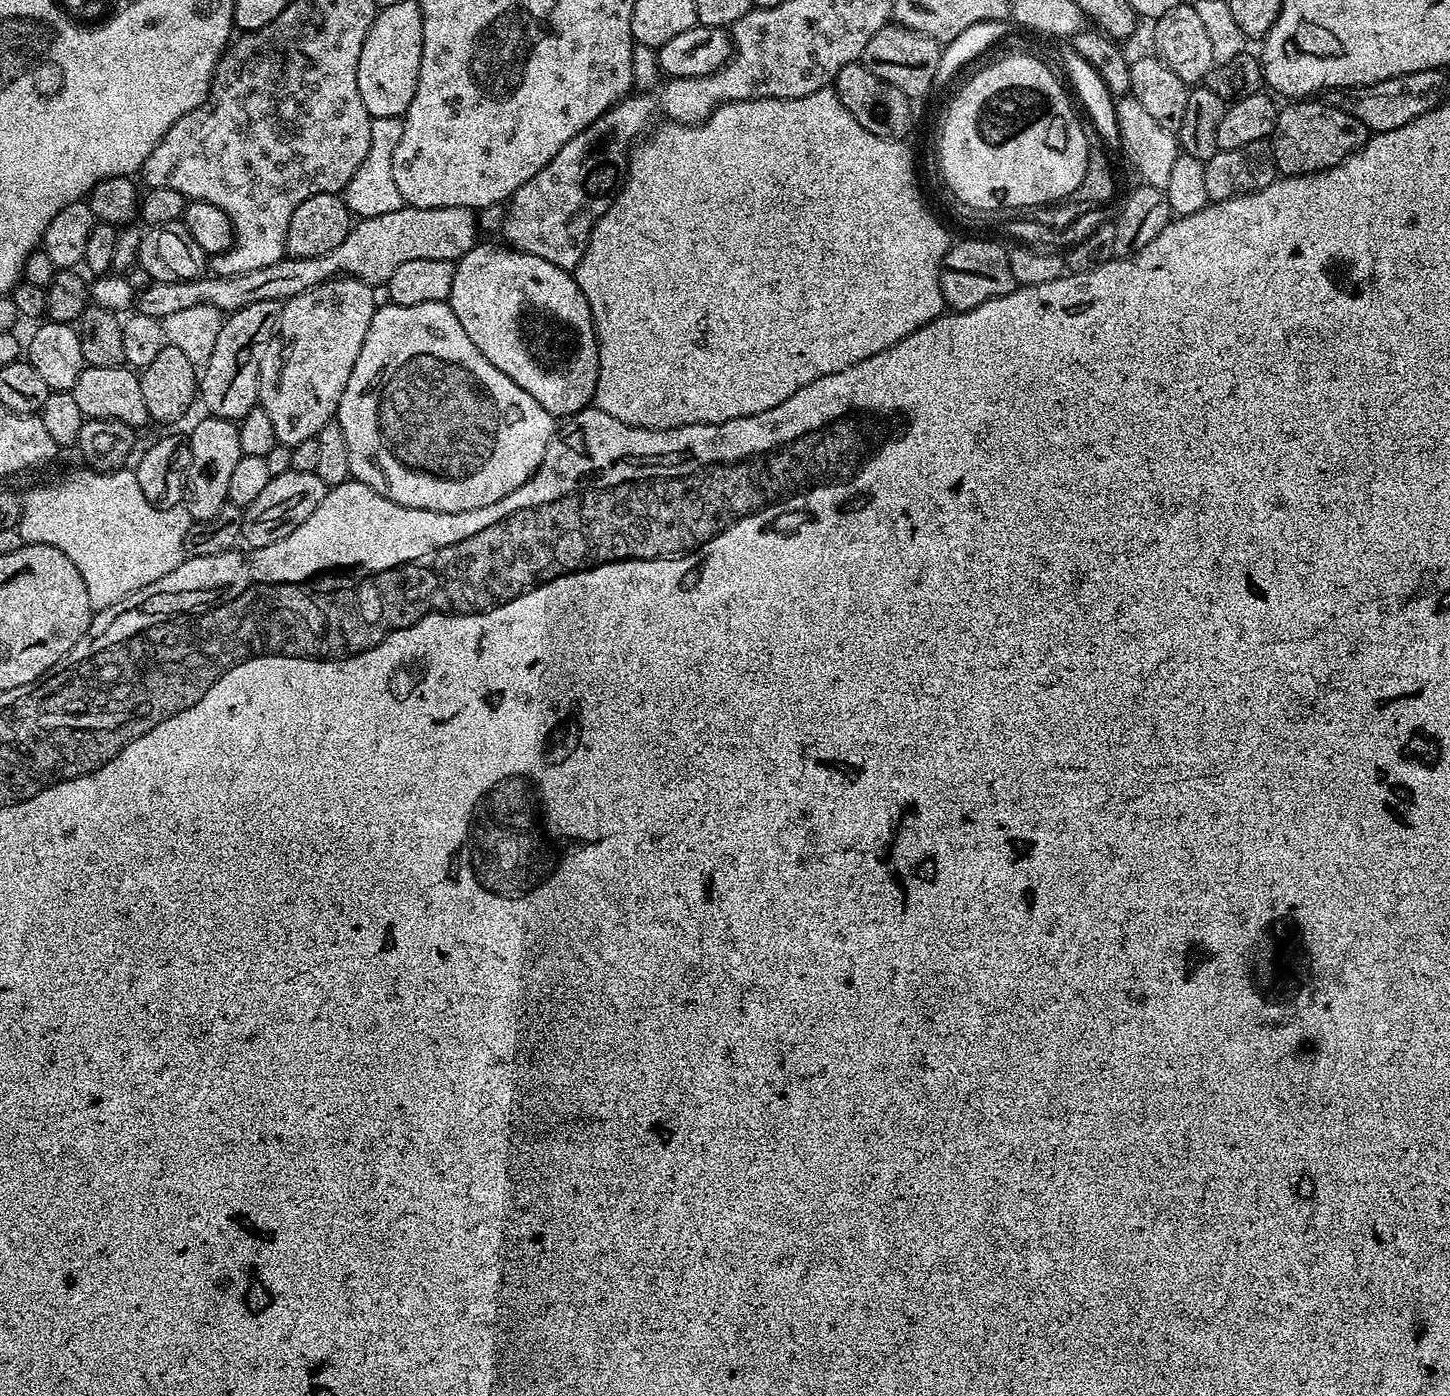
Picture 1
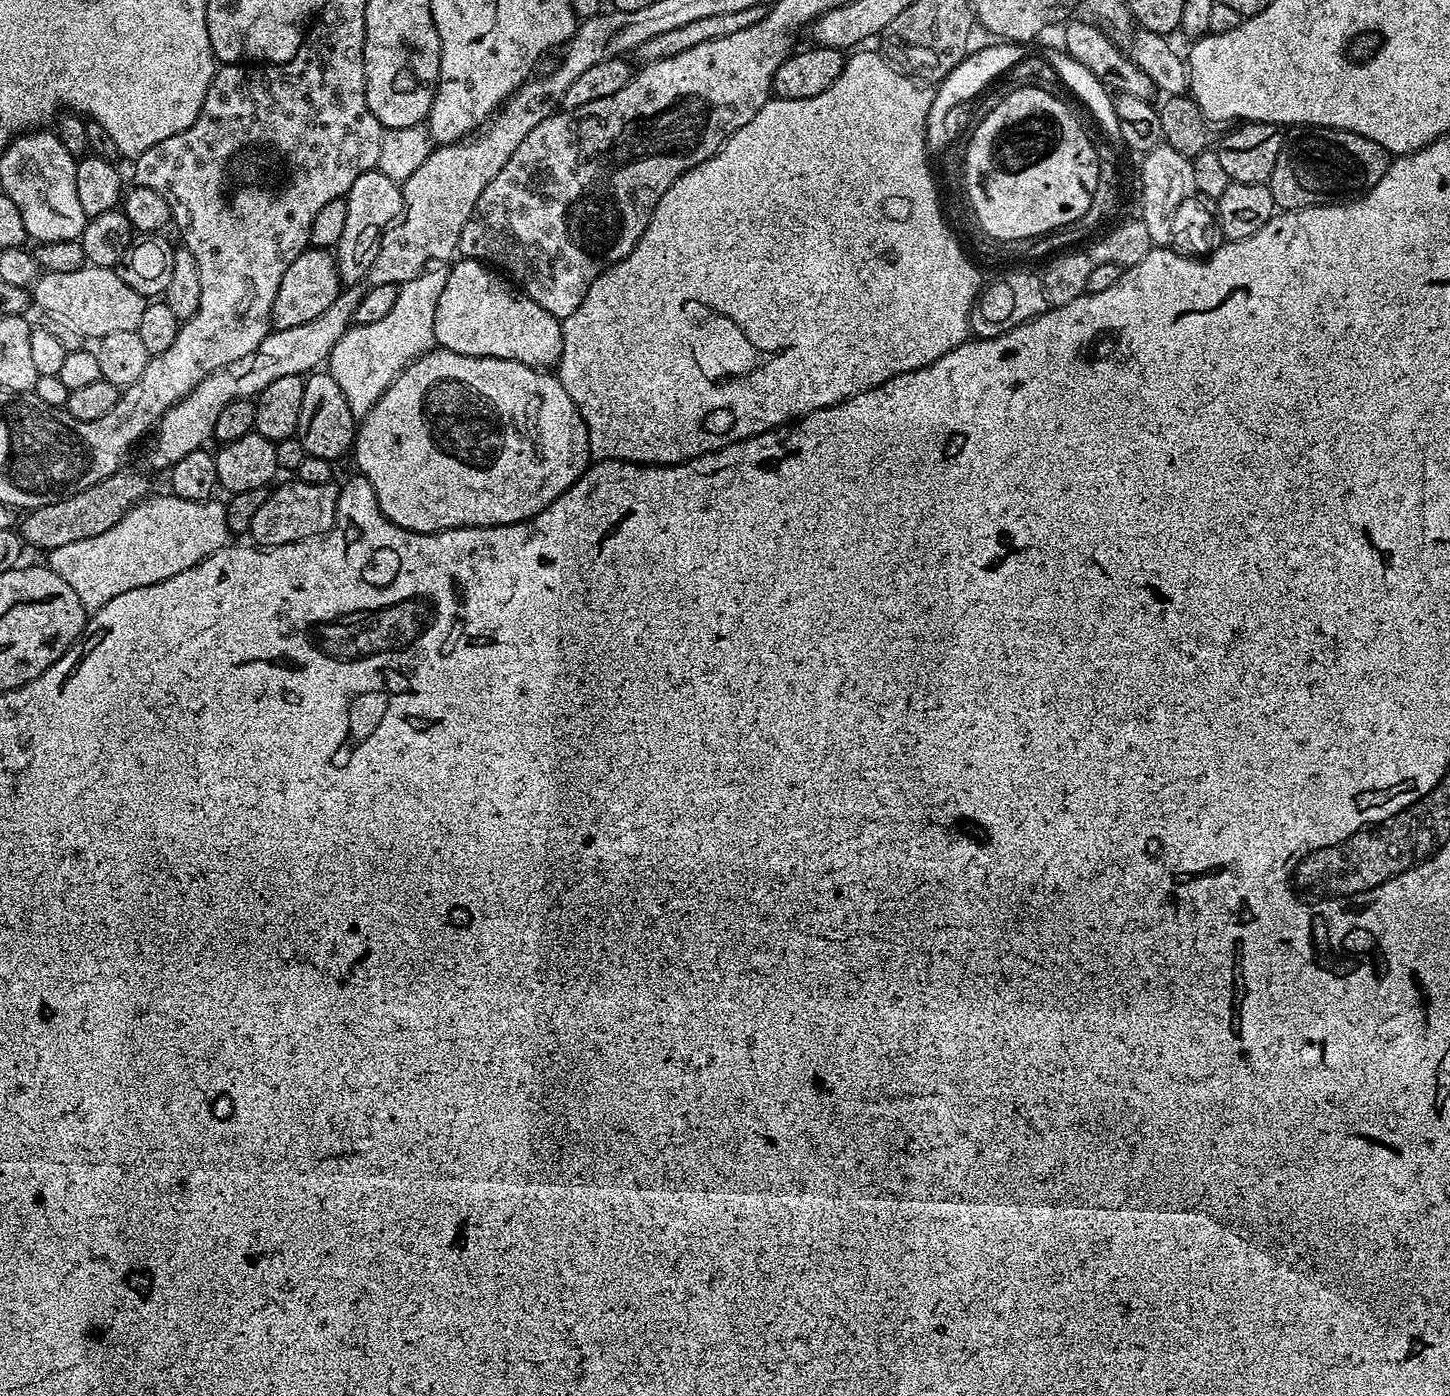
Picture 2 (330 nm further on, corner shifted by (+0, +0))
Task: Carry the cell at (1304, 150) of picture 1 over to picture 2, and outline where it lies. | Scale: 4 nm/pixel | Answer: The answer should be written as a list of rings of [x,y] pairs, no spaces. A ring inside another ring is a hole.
[[[1296,126],[1287,133],[1267,186],[1280,210],[1319,204],[1349,204],[1378,186],[1389,163],[1390,153],[1378,146],[1378,142],[1362,138],[1362,134],[1337,128]]]

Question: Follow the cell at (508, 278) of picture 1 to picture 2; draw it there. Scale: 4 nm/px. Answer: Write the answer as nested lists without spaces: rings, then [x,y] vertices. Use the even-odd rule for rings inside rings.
[[[467,258],[457,259],[448,269],[438,310],[434,310],[434,338],[439,347],[454,354],[517,360],[541,370],[559,365],[564,345],[561,321],[542,310],[538,302],[509,283],[499,271]]]

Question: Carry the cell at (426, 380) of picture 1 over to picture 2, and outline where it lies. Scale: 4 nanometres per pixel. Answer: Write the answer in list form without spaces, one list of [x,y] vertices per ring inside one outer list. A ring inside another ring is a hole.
[[[441,347],[413,360],[378,398],[372,409],[362,417],[356,430],[355,456],[356,464],[360,467],[357,468],[359,475],[365,476],[372,484],[376,501],[385,518],[393,520],[398,526],[411,532],[441,532],[447,528],[502,526],[530,520],[542,510],[546,510],[546,506],[550,506],[554,498],[562,495],[583,474],[590,463],[588,431],[582,422],[582,414],[578,414],[570,394],[566,394],[559,375],[548,370],[531,368],[517,360],[454,354]]]

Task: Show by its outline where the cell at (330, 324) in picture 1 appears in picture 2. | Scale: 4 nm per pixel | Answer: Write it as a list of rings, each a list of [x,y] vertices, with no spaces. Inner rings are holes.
[[[379,170],[362,174],[346,197],[346,227],[334,249],[341,285],[356,286],[367,277],[380,249],[382,230],[396,223],[404,211],[404,193],[397,181],[386,178]]]

